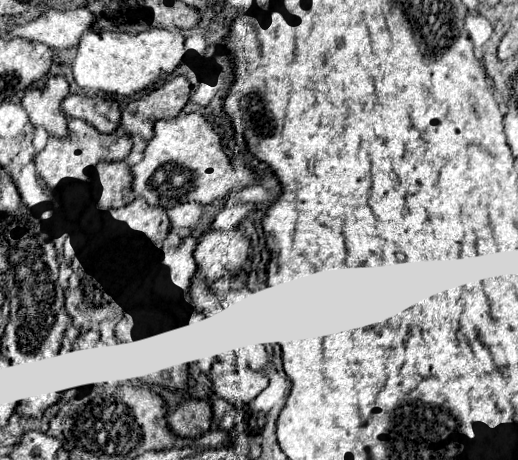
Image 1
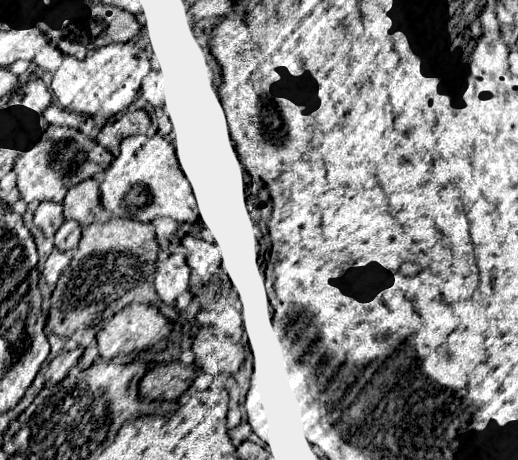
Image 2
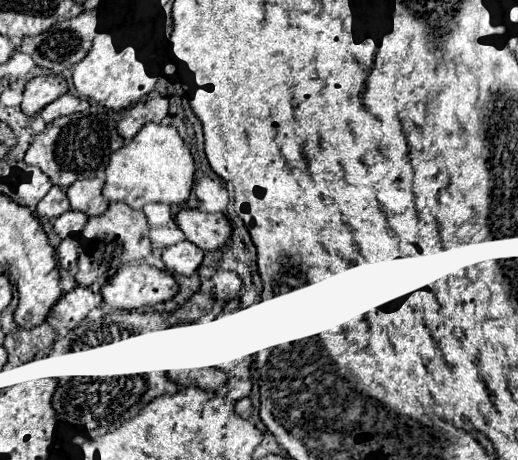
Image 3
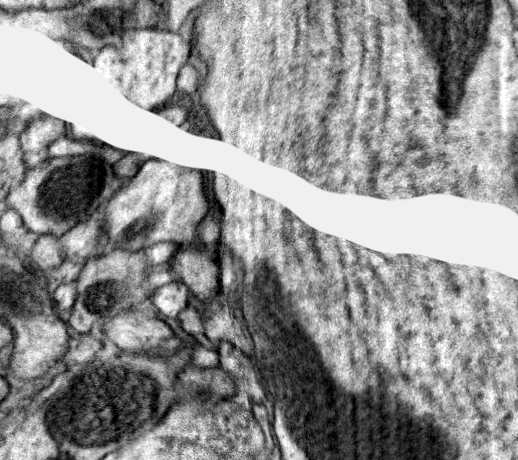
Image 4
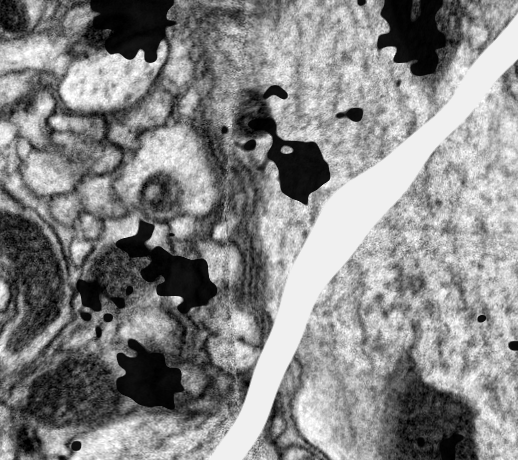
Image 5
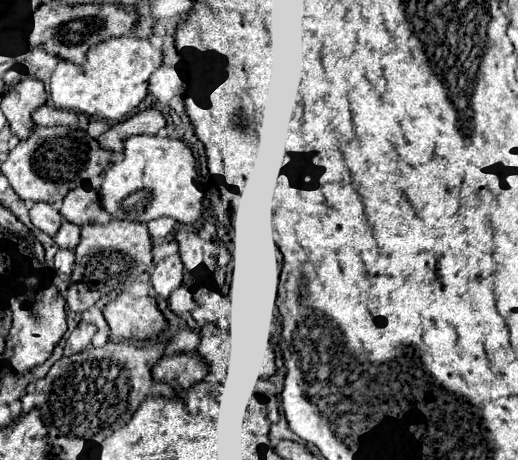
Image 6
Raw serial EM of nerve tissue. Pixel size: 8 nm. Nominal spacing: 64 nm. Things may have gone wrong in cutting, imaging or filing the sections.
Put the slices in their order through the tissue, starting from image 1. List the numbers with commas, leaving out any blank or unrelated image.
1, 5, 2, 6, 4, 3

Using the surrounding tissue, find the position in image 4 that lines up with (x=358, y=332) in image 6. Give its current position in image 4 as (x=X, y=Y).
(x=332, y=356)

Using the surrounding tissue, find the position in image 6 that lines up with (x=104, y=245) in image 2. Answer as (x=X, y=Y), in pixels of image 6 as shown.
(x=108, y=243)

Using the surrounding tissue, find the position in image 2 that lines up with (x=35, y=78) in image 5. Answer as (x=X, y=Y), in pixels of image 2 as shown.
(x=27, y=71)

